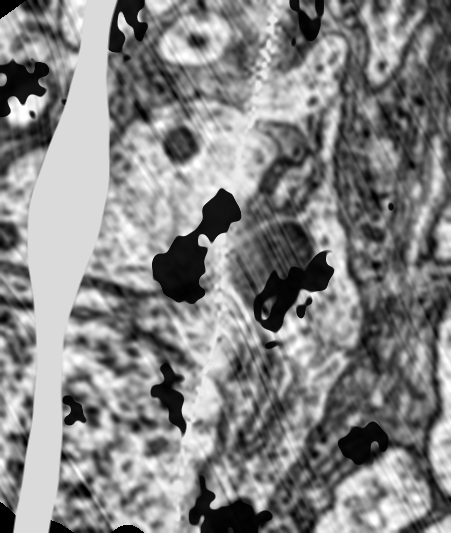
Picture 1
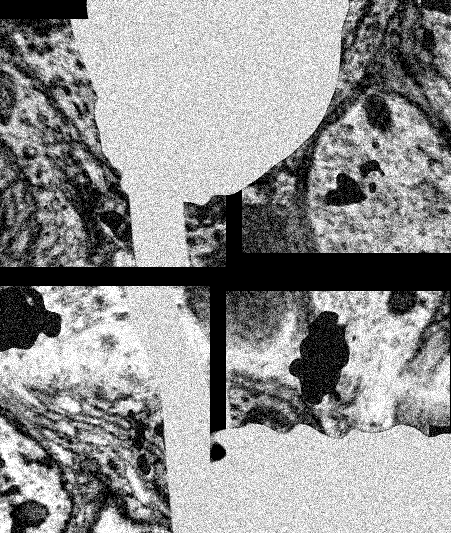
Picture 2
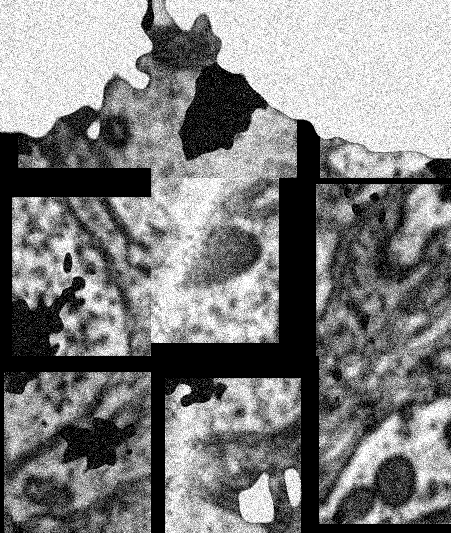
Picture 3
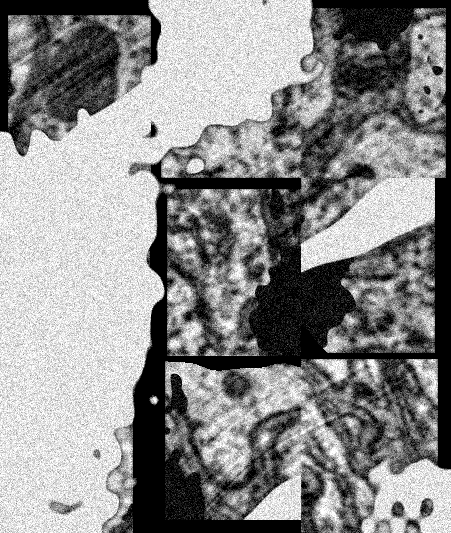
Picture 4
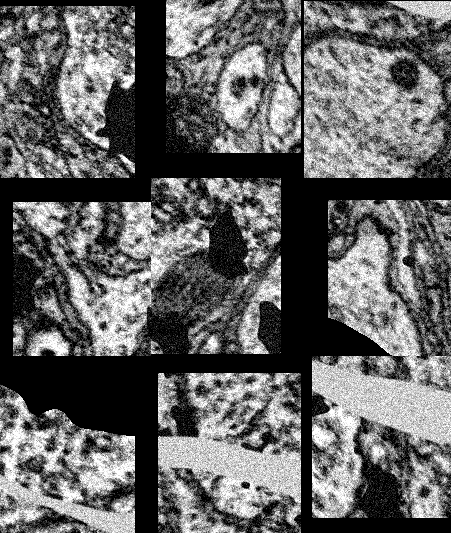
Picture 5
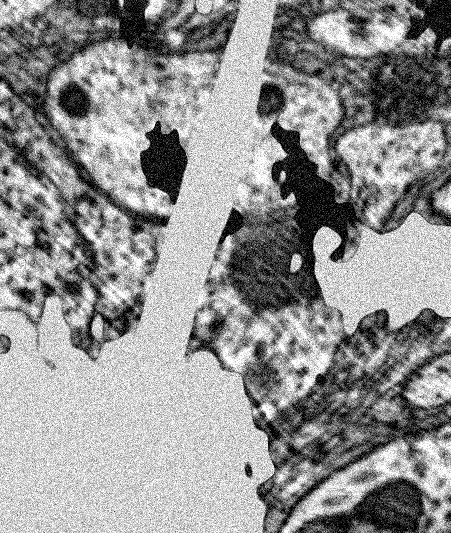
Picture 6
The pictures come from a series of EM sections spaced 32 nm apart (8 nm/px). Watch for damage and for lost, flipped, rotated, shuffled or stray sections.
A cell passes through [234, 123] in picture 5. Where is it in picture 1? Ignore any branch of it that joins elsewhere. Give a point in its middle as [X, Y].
[197, 39]

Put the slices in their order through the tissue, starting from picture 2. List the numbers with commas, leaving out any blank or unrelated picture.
2, 3, 5, 1, 6, 4

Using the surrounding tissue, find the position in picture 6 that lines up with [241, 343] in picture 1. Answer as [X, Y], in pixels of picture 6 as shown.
[138, 297]

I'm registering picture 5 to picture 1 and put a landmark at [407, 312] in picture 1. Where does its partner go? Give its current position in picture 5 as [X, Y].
[15, 135]

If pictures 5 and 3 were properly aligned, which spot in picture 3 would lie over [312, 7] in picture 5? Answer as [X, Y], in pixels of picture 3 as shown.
[124, 260]

